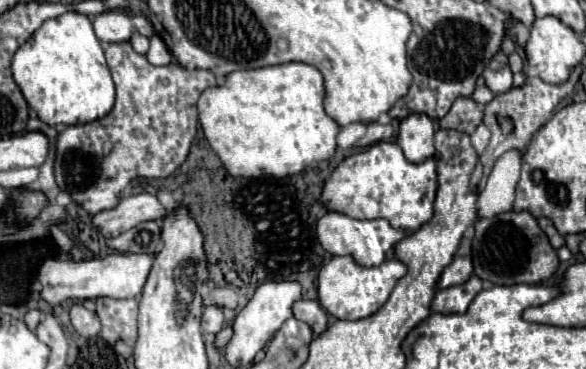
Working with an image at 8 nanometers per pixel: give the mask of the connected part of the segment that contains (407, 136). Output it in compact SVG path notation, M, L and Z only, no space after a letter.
M411 113L401 119L397 143L411 163L421 163L435 153L433 121L423 113Z

